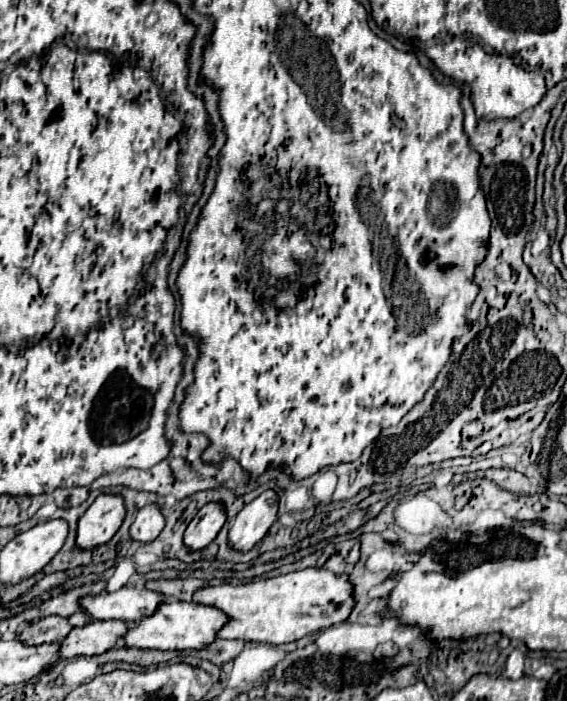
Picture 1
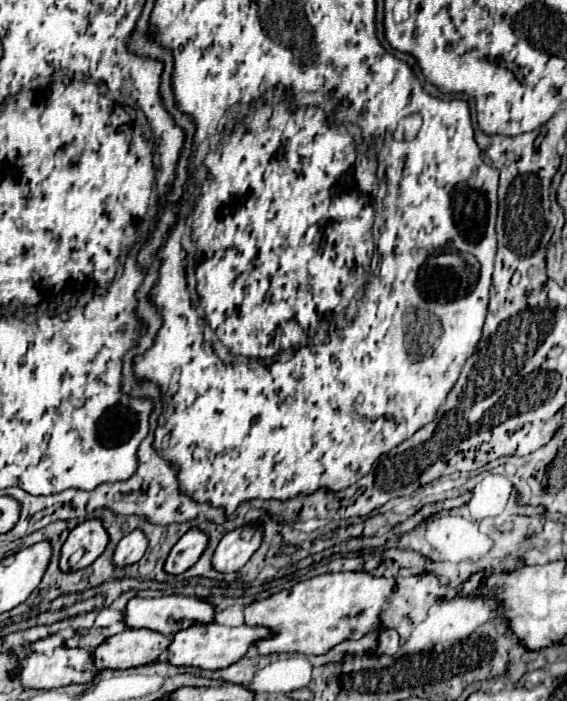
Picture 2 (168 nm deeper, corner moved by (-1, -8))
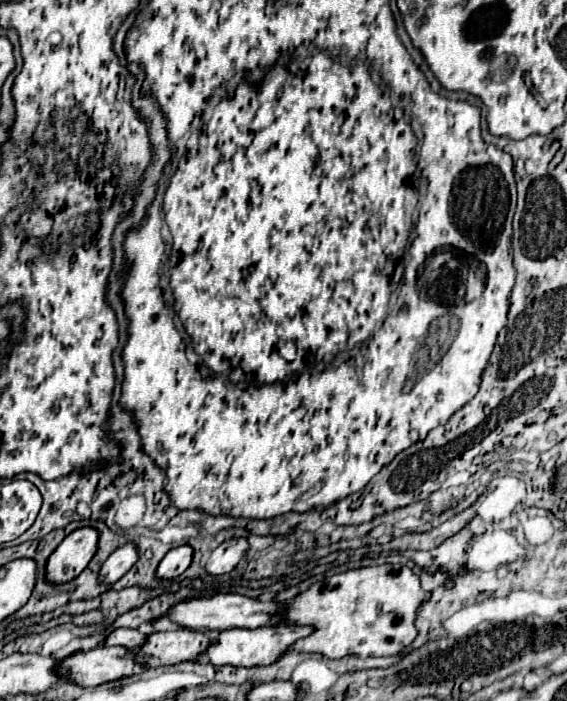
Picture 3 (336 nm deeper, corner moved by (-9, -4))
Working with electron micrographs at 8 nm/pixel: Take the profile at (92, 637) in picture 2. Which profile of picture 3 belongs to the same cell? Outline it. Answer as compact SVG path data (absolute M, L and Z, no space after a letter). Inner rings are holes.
M117 628L113 630L107 638L105 638L105 646L125 646L129 650L135 650L135 646L139 646L139 642L143 642L145 634L141 634L139 630L131 630L131 628Z

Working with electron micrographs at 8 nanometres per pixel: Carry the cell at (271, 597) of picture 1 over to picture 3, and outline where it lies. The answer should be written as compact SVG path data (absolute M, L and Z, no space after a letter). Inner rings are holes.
M383 564L383 566L367 566L357 570L347 570L343 574L335 574L331 578L325 578L323 582L311 584L305 592L297 594L291 602L279 606L279 618L287 624L297 626L313 626L315 630L289 646L297 652L317 652L325 658L343 658L347 654L357 656L393 656L399 654L405 646L409 646L415 636L415 612L419 604L427 600L427 592L419 584L419 576L411 572L411 568L401 564Z

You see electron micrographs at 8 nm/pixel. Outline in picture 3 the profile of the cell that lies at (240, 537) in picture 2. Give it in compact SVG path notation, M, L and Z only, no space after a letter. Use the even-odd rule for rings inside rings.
M231 538L225 540L221 546L217 546L211 552L209 562L205 564L209 574L225 574L237 568L237 564L243 560L243 556L249 550L247 538Z

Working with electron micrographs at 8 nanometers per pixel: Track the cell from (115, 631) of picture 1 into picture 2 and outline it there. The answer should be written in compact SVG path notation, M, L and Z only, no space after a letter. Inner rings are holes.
M129 630L107 638L101 646L95 648L95 666L97 670L117 670L117 668L135 668L157 662L159 656L171 644L171 636L163 636L153 630Z

